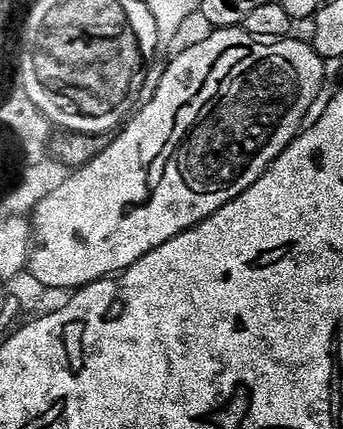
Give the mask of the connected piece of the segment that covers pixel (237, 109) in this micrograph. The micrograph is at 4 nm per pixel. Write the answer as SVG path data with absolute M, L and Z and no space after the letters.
M240 26L217 28L209 33L205 40L190 45L185 52L180 52L173 58L172 64L167 65L165 76L157 88L155 98L143 105L139 109L141 112L137 111L123 125L122 131L119 133L121 136L117 140L113 139L107 150L98 154L98 158L94 158L82 168L75 169L61 188L43 198L34 209L34 215L30 220L34 229L30 273L32 272L33 278L42 287L79 290L88 284L93 284L96 280L106 280L126 271L130 266L137 264L146 254L158 250L158 246L170 242L178 234L189 232L206 218L210 218L215 212L222 210L222 206L234 202L234 198L238 198L243 192L250 190L250 186L254 186L254 182L258 182L258 178L262 178L262 174L296 139L306 114L317 103L316 99L319 98L320 91L324 88L326 62L316 53L316 49L312 47L311 43L304 41L303 44L300 40L292 40L293 38L285 38L275 42L255 40L250 34L246 34L243 27Z

